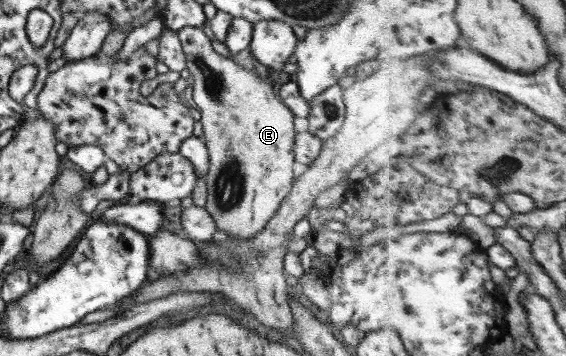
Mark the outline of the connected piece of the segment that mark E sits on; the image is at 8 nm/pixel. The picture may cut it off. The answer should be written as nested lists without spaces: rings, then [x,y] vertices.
[[[184,26],[176,33],[187,60],[186,70],[189,70],[189,100],[200,113],[199,121],[207,150],[208,164],[204,180],[208,196],[203,208],[212,216],[216,230],[234,239],[248,239],[272,219],[292,186],[292,164],[295,161],[292,152],[295,133],[292,126],[295,116],[280,102],[269,78],[262,80],[253,69],[244,69],[232,59],[216,54],[200,27]]]

